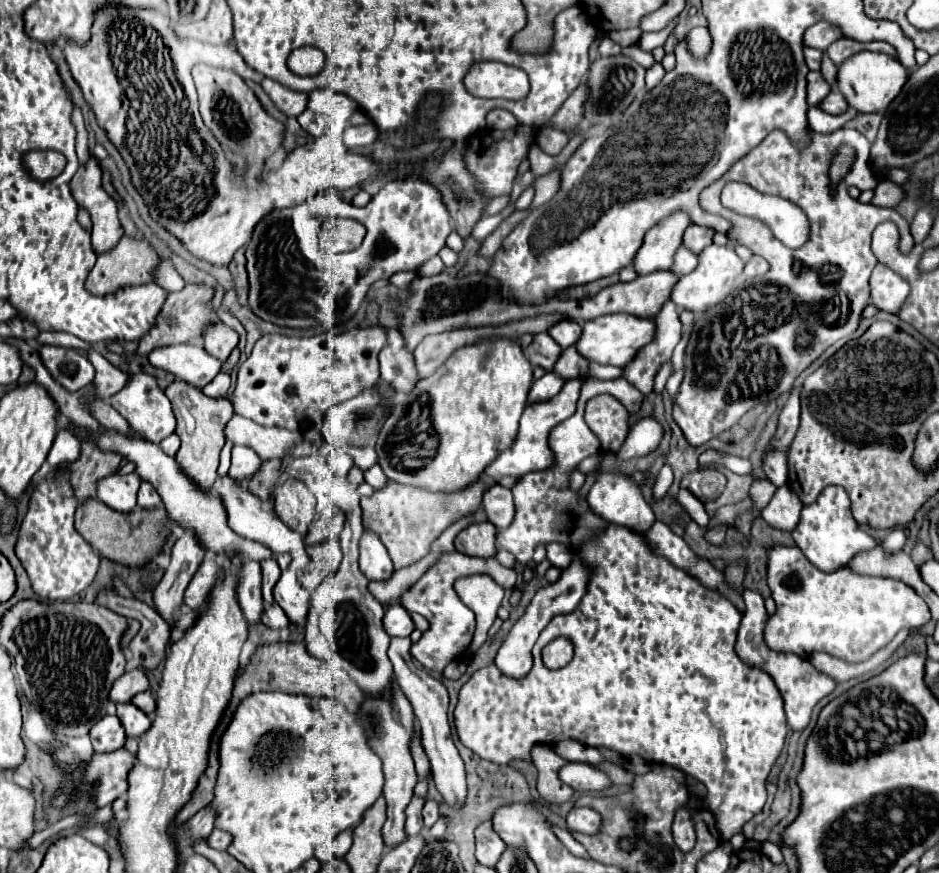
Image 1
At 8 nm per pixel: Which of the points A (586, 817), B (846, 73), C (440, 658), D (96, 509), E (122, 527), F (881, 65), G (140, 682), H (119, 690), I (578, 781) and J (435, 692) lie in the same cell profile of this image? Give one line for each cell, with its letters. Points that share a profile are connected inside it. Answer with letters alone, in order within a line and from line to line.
A
B F
C
D E
G H
I
J

